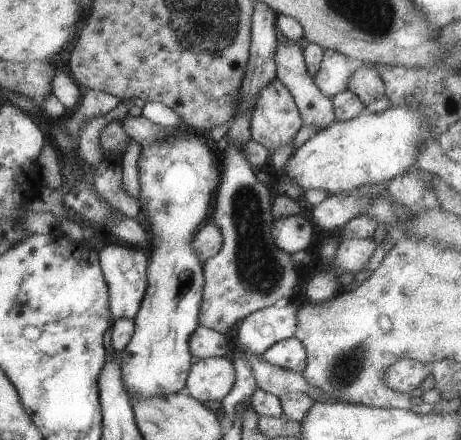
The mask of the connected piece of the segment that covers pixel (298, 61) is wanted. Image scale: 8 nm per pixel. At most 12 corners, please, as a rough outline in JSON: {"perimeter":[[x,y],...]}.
{"perimeter":[[279,41],[276,77],[303,126],[335,121],[332,102],[308,75],[303,42]]}

